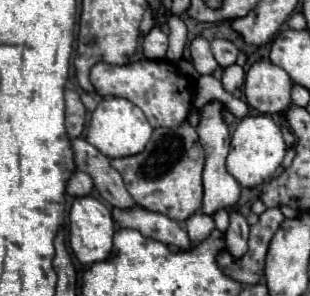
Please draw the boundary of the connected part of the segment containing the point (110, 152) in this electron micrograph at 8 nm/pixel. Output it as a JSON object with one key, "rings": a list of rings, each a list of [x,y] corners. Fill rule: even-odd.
{"rings":[[[102,98],[98,108],[92,112],[90,126],[86,132],[86,140],[108,158],[124,158],[140,154],[146,148],[150,136],[152,136],[152,126],[146,120],[144,112],[126,98]]]}

